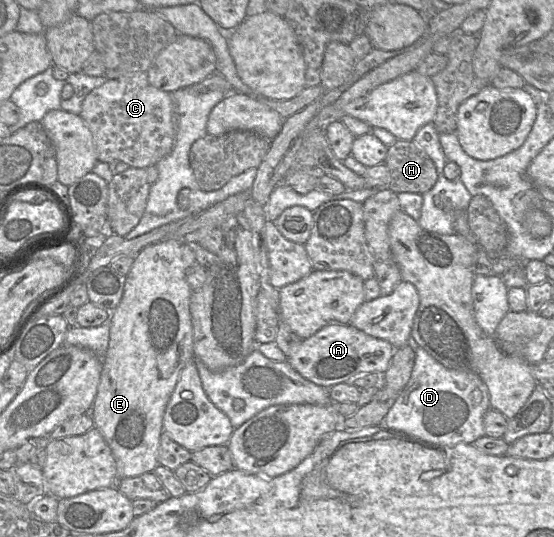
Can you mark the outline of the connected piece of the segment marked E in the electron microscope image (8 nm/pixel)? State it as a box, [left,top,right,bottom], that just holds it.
[93,239,195,480]

